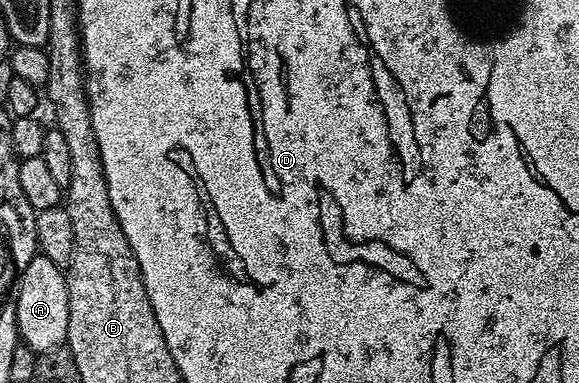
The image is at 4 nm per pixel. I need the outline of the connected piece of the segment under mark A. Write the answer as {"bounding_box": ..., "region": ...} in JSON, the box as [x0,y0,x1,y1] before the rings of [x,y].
{"bounding_box":[16,255,68,355],"region":[[[43,255],[26,263],[16,286],[16,332],[36,355],[59,350],[68,339],[68,279],[65,270]]]}

